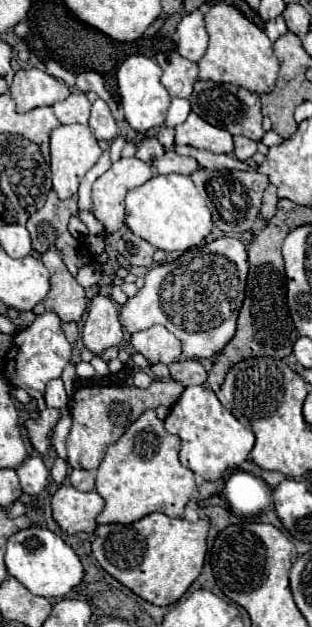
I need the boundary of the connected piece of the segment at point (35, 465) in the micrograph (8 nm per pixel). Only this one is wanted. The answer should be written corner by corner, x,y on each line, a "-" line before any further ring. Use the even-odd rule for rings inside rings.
37,453
25,459
25,463
17,469
17,475
19,475
23,491
33,497
41,495
49,485
49,471

